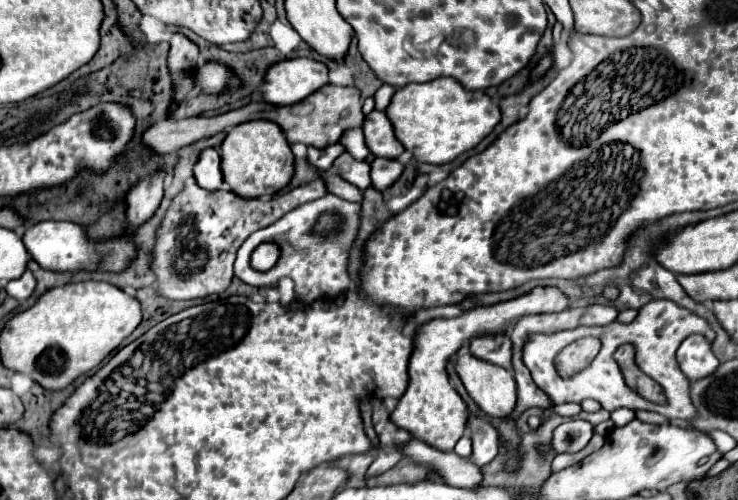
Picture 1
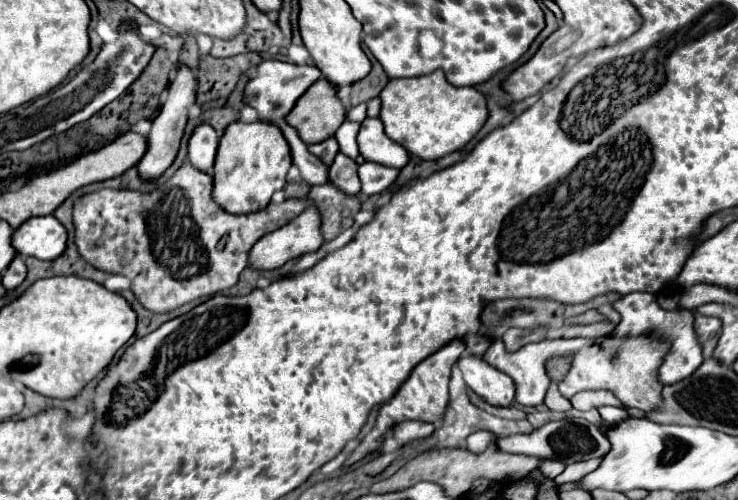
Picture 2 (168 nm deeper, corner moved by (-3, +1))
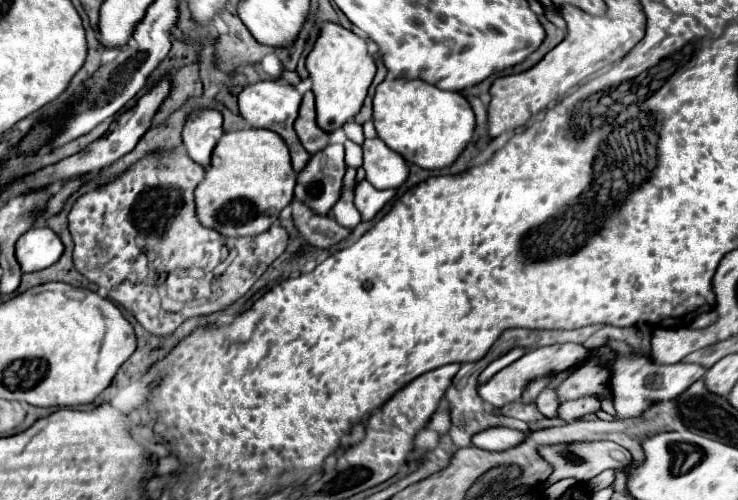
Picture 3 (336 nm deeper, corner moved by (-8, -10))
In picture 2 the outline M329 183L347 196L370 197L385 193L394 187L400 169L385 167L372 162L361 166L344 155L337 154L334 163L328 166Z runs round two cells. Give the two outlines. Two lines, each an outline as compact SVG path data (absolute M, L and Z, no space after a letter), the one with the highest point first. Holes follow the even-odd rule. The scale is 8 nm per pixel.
M343 153L337 154L334 163L328 166L329 183L347 196L360 195L361 183L358 176L358 165Z
M364 162L358 166L361 197L370 197L370 195L385 193L386 190L393 189L399 173L400 169Z

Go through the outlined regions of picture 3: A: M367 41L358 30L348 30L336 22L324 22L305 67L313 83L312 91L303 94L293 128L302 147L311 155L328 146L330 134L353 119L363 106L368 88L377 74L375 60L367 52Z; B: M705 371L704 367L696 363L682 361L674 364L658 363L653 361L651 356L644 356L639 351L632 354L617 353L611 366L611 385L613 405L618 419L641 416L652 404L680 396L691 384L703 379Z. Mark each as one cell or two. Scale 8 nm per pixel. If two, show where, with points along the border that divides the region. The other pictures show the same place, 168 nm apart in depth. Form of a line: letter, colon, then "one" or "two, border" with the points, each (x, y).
A: two, border (313, 90), (315, 120), (320, 127), (330, 133)
B: one

